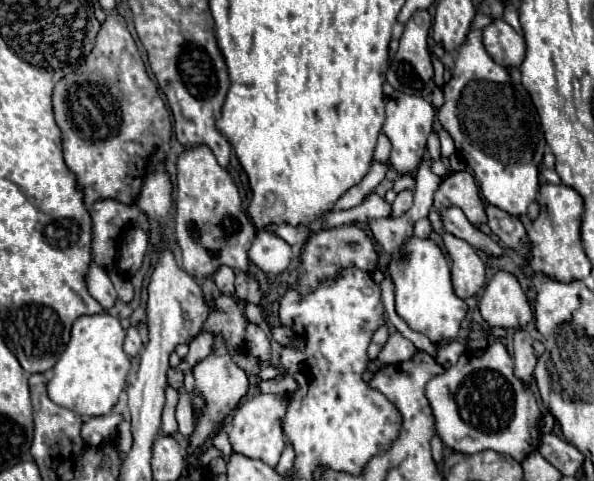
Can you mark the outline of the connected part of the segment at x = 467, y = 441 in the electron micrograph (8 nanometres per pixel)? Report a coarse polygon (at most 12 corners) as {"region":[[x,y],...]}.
{"region":[[499,341],[427,383],[453,451],[523,461],[543,413]]}

